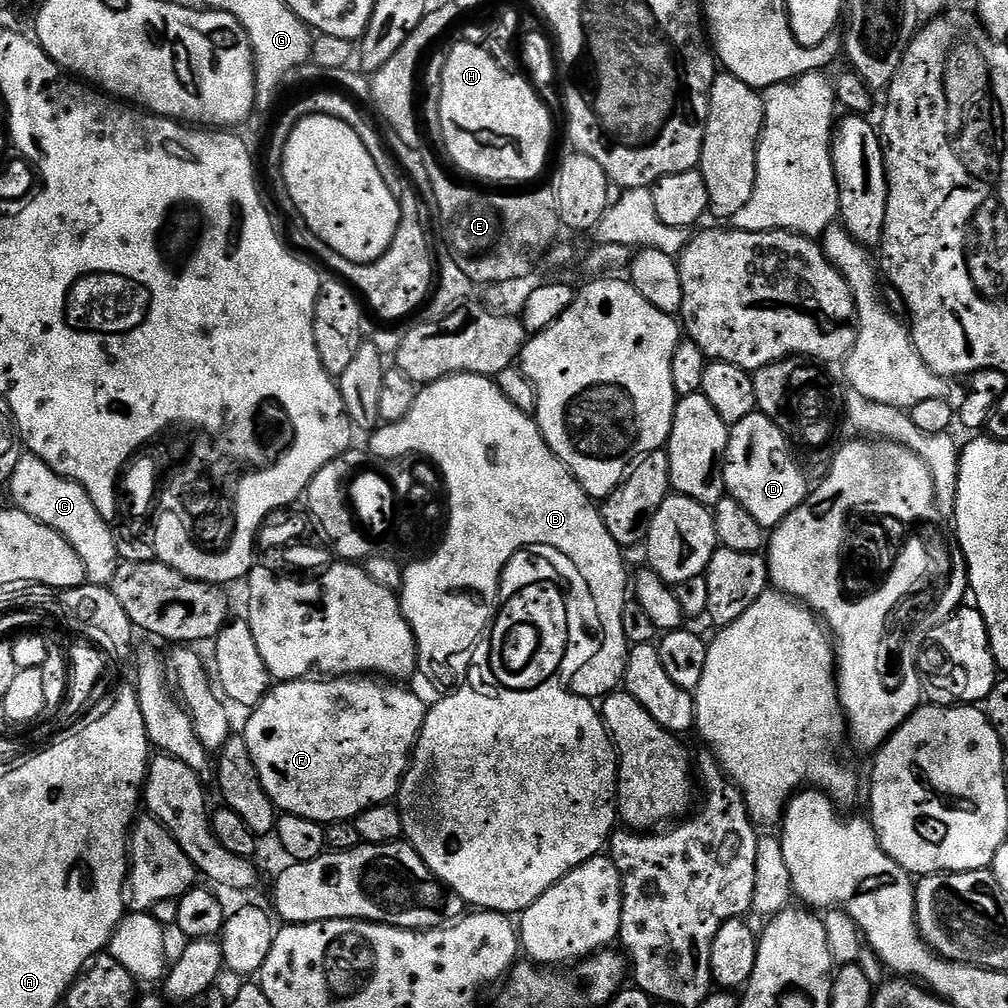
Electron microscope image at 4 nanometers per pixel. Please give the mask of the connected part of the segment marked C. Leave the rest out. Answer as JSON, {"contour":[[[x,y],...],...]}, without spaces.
{"contour":[[[22,454],[18,458],[18,466],[14,466],[14,474],[8,479],[6,491],[12,495],[11,503],[21,512],[50,526],[50,530],[74,546],[74,554],[78,554],[78,558],[82,558],[82,566],[86,566],[87,583],[111,585],[118,565],[116,533],[113,525],[98,514],[94,502],[90,502],[90,494],[86,494],[81,484],[67,476],[56,475],[46,462],[42,462],[42,458]]]}

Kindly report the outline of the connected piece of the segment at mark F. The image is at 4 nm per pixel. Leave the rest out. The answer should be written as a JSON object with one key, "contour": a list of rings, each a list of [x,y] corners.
{"contour":[[[363,675],[347,678],[305,678],[303,680],[286,680],[277,683],[268,689],[264,700],[257,708],[251,709],[248,721],[244,724],[242,735],[246,746],[250,750],[250,758],[258,770],[258,778],[266,790],[266,794],[272,799],[281,813],[290,816],[301,816],[317,820],[325,826],[336,821],[355,821],[368,808],[379,804],[386,804],[397,799],[400,784],[408,772],[408,762],[412,758],[412,751],[416,749],[416,740],[424,725],[426,704],[423,704],[408,686],[401,686],[396,682],[385,682],[380,678],[365,678]]]}

